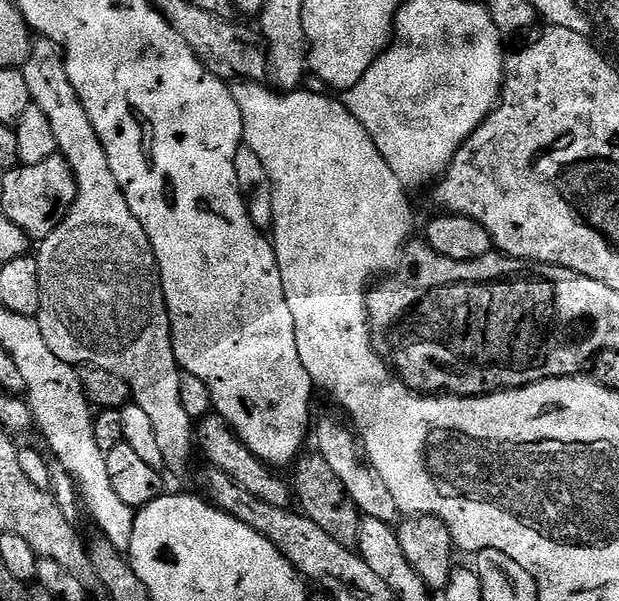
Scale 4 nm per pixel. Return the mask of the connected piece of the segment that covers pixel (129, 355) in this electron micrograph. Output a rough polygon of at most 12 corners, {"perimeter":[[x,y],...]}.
{"perimeter":[[53,39],[22,68],[76,174],[37,323],[109,370],[163,468],[196,447],[157,257]]}

